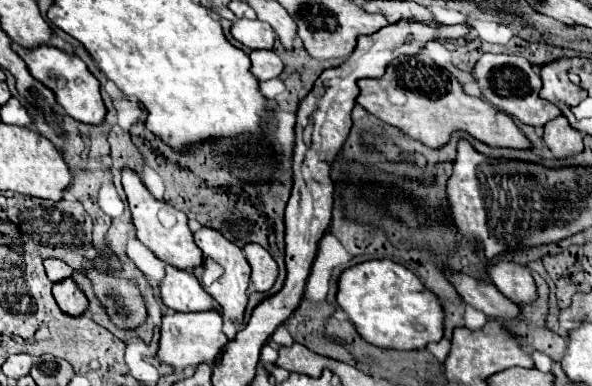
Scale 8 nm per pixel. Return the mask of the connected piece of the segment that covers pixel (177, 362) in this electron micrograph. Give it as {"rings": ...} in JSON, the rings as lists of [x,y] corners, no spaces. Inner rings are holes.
{"rings":[[[219,309],[211,311],[197,311],[197,313],[177,313],[167,311],[163,315],[163,327],[161,327],[161,341],[159,341],[159,357],[163,363],[175,367],[175,369],[187,369],[191,365],[215,361],[217,353],[225,347],[227,337],[221,331],[223,319]]]}

